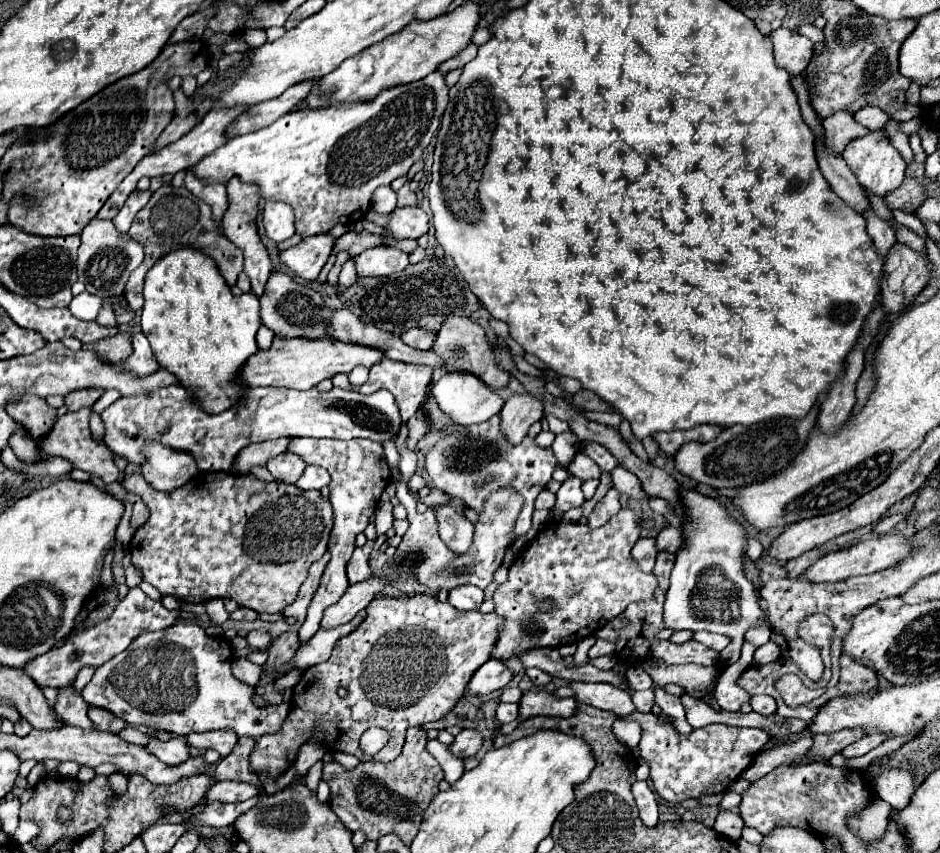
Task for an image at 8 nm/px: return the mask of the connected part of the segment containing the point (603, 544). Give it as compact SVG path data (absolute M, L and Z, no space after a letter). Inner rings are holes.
M623 507L599 529L579 523L545 525L525 547L523 555L517 555L517 561L509 569L509 581L499 585L493 595L495 613L505 623L491 659L509 661L527 649L577 643L619 617L629 603L653 599L657 577L643 573L631 557L631 547L639 535L639 517L631 507ZM539 601L553 601L555 607L541 611Z

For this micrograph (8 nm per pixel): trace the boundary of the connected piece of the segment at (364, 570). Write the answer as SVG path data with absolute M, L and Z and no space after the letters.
M357 547L351 561L347 563L347 577L349 577L349 583L357 583L357 581L365 581L367 577L371 575L371 569L369 569L369 561L367 557L363 555L363 551Z

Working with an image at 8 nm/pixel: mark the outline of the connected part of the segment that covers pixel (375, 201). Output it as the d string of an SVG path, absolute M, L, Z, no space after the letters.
M389 185L375 189L375 193L371 197L371 211L381 213L381 215L387 215L395 207L397 207L397 195L395 195L395 191Z

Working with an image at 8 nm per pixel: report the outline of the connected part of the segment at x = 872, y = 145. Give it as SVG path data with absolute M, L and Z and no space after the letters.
M871 131L867 137L851 141L851 145L847 145L843 153L843 159L847 161L849 169L855 173L861 187L865 187L869 193L879 197L885 197L893 189L897 189L903 183L907 169L907 163L899 155L899 151L891 145L891 141L885 137L885 131Z

